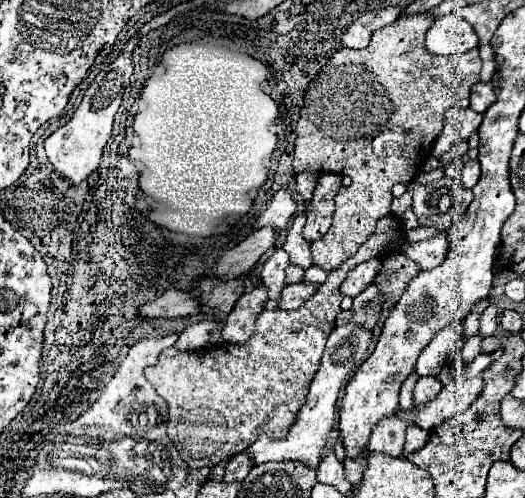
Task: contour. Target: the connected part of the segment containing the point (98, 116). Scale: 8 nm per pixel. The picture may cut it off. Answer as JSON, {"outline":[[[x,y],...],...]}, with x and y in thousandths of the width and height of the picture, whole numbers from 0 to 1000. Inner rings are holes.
{"outline":[[[183,122],[179,131],[171,135],[171,151],[175,163],[160,187],[160,199],[152,207],[152,215],[141,223],[137,239],[118,251],[114,259],[107,259],[88,283],[84,283],[84,299],[88,299],[88,311],[95,319],[95,327],[107,335],[110,347],[118,347],[133,367],[156,367],[168,347],[175,347],[179,339],[187,339],[190,331],[190,315],[194,315],[194,299],[202,291],[202,283],[210,279],[213,271],[213,247],[217,247],[217,235],[221,235],[221,223],[229,215],[229,187],[221,183],[217,167],[206,163],[210,155],[190,147],[190,135]]]}

